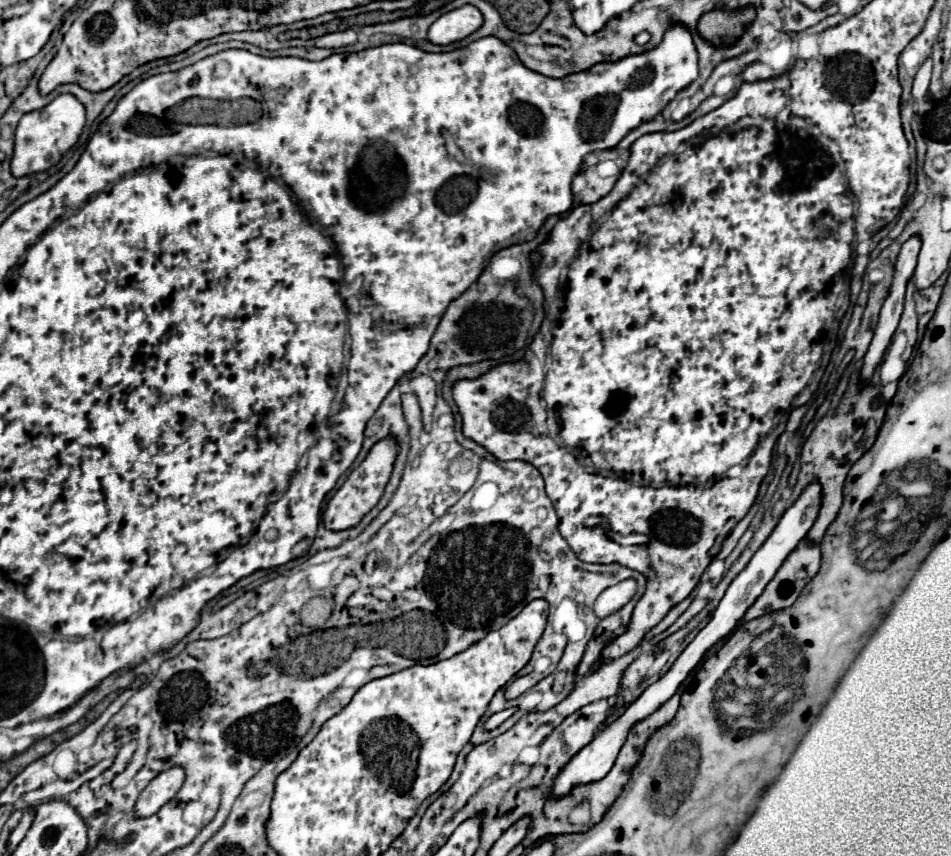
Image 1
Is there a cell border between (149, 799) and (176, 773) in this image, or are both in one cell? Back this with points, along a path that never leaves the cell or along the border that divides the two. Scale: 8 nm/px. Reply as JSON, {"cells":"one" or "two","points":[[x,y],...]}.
{"cells":"one","points":[[161,792]]}

